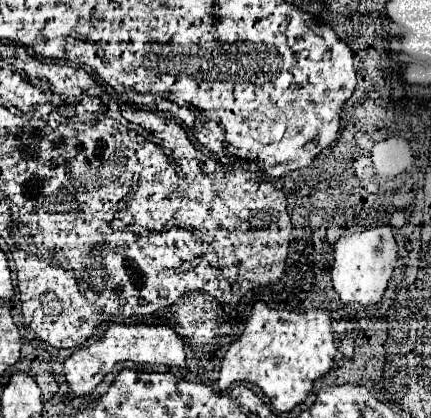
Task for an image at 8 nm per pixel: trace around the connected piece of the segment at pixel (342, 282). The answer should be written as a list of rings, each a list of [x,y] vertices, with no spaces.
[[[371,227],[369,231],[343,235],[333,245],[333,287],[343,303],[377,303],[387,289],[391,273],[395,269],[397,243],[393,239],[391,227]]]

